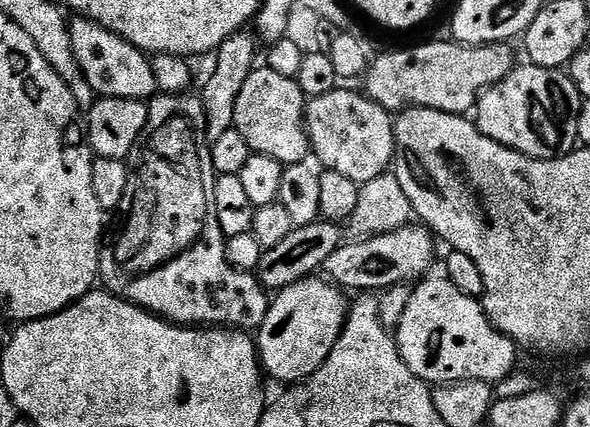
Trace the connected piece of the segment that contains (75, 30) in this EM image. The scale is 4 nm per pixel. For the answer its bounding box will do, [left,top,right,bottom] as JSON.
[68,17,158,101]

